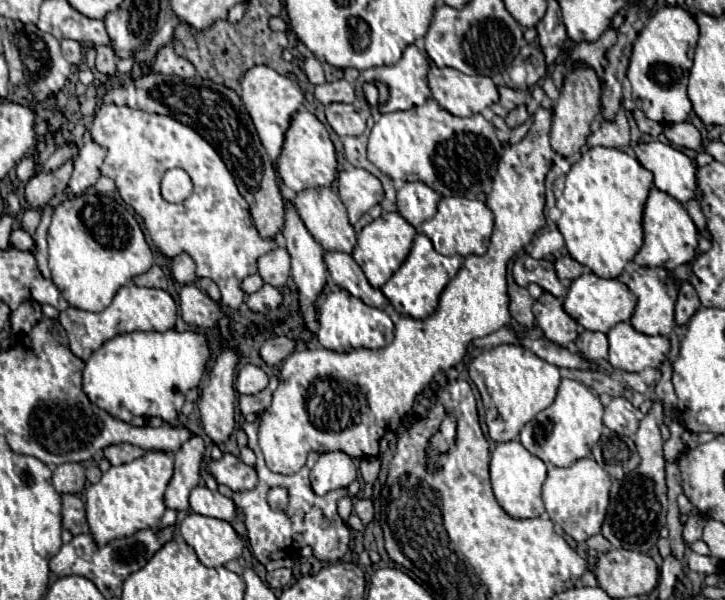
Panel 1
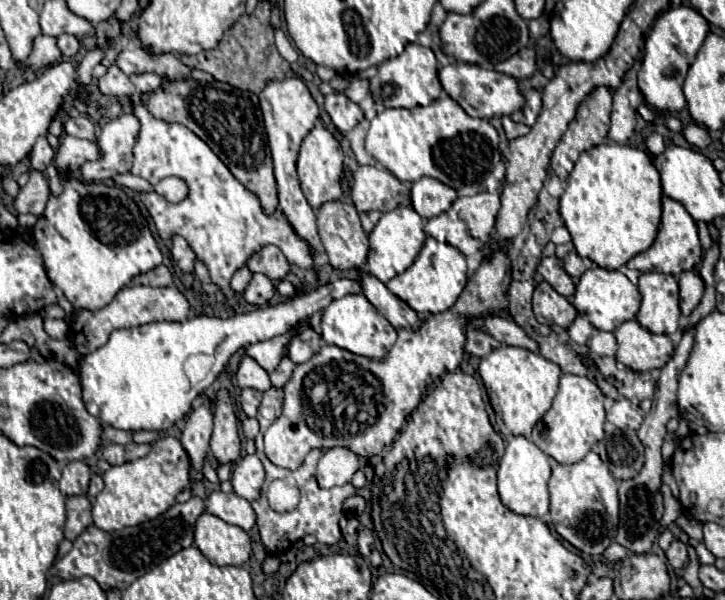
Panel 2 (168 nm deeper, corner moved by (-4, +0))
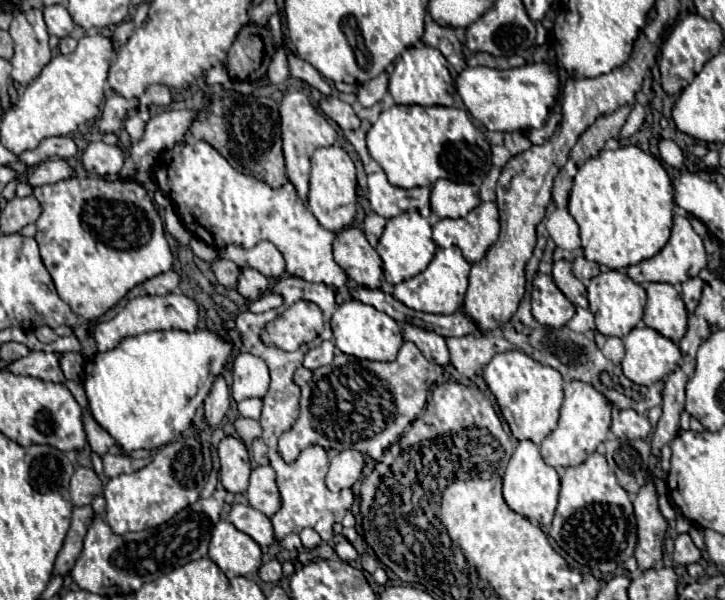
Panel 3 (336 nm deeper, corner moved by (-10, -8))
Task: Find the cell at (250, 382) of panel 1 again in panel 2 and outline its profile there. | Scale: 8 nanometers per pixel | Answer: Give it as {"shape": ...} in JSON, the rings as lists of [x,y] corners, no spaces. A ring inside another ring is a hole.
{"shape":[[[251,356],[241,358],[235,376],[237,376],[239,388],[255,388],[255,390],[261,390],[261,392],[271,388],[269,374]]]}

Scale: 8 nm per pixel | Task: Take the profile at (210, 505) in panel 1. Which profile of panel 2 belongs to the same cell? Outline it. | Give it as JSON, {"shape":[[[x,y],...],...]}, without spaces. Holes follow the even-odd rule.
{"shape":[[[213,492],[207,498],[207,512],[219,516],[227,524],[243,528],[245,532],[249,532],[255,526],[255,510],[245,498],[239,498],[237,494]]]}

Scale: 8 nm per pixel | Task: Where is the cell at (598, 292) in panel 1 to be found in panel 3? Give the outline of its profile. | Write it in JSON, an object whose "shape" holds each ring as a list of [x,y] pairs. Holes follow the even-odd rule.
{"shape":[[[607,270],[589,280],[587,300],[589,300],[589,310],[595,316],[597,330],[603,336],[623,338],[641,322],[647,296],[645,296],[645,290],[639,284],[635,284],[627,274],[617,272],[617,270]]]}

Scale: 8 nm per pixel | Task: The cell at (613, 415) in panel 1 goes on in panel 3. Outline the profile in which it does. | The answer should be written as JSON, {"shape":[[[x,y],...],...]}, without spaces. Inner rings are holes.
{"shape":[[[621,410],[618,418],[612,420],[611,431],[620,438],[645,439],[651,432],[651,424],[647,418],[643,418],[635,410]],[[615,421],[619,424],[618,426],[615,426]]]}

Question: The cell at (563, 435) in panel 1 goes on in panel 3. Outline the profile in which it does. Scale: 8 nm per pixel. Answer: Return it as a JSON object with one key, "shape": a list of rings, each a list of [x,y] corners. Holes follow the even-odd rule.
{"shape":[[[567,382],[565,386],[565,402],[561,406],[561,416],[557,428],[541,442],[541,456],[553,468],[579,466],[591,452],[597,450],[601,442],[607,440],[611,424],[611,404],[607,398],[597,392],[591,384],[585,382]]]}

